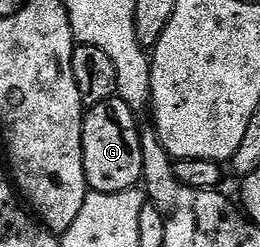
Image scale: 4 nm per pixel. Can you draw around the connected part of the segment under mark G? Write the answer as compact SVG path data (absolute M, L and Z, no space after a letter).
M115 95L106 99L98 105L88 106L85 122L81 130L83 131L83 167L85 168L86 186L94 193L118 193L134 188L142 180L143 171L143 151L141 150L141 129L139 128L138 114L123 103Z

